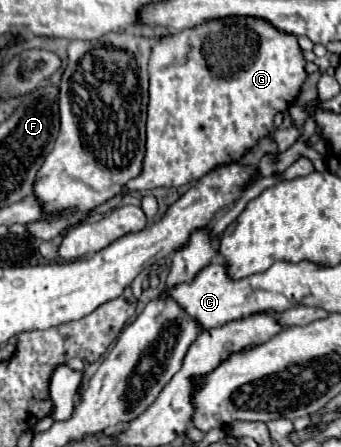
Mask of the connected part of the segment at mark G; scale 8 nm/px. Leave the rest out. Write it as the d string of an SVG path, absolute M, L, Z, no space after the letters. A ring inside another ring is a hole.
M229 18L229 20L219 20L219 22L209 22L209 24L201 24L197 28L189 28L181 34L175 36L177 38L177 46L171 48L173 52L165 52L167 44L163 46L163 40L161 40L161 50L157 50L157 42L153 46L153 54L151 54L151 60L149 60L149 76L151 76L151 86L149 86L149 110L147 110L147 152L145 152L145 172L141 172L141 176L137 176L137 180L131 180L129 184L125 184L125 188L113 196L111 200L107 200L105 204L101 204L97 208L97 212L109 212L113 210L127 194L131 194L133 190L151 190L151 188L157 188L157 186L165 186L165 188L179 188L183 184L189 184L189 182L195 182L199 180L205 172L221 166L221 164L233 164L237 162L249 148L253 148L257 144L259 138L267 136L271 130L273 130L273 116L275 112L279 110L285 110L299 94L299 88L303 84L303 80L307 78L305 74L305 60L303 60L303 54L301 54L301 48L297 44L297 38L295 36L289 36L289 34L283 34L283 32L277 32L277 28L273 28L271 24L265 24L265 20L253 20L253 18ZM209 62L219 62L219 76L213 72L211 64Z

